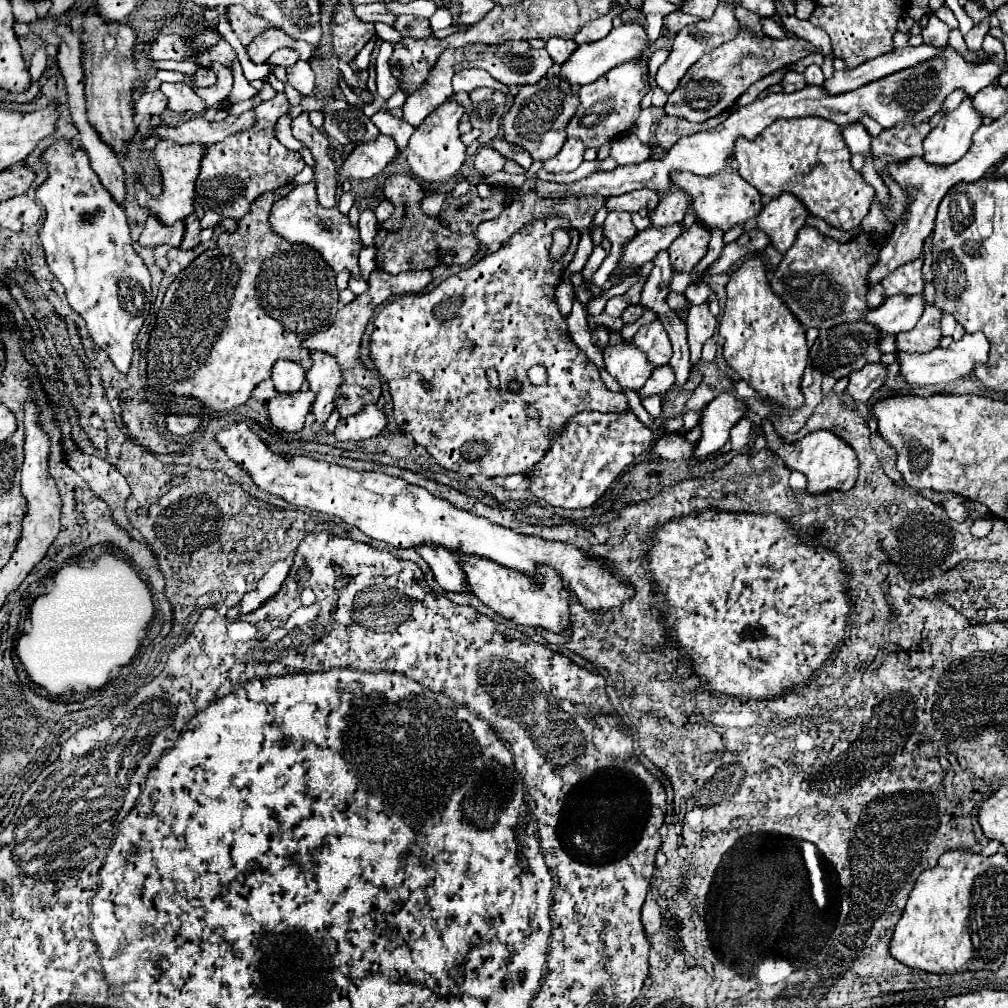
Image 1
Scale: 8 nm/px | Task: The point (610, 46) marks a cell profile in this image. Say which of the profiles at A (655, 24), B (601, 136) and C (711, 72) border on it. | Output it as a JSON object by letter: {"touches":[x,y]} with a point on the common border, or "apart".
{"A":{"touches":[646,30]},"B":{"touches":[609,69]},"C":"apart"}

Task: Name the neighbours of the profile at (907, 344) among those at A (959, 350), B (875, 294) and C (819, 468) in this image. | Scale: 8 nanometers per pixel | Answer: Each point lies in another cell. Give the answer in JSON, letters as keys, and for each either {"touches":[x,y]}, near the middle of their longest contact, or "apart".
{"A":{"touches":[918,352]},"B":"apart","C":"apart"}

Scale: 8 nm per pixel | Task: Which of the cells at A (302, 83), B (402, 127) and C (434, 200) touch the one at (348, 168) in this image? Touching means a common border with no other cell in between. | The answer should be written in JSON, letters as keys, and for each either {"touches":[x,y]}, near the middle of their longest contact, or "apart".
{"A":"apart","B":{"touches":[393,140]},"C":"apart"}

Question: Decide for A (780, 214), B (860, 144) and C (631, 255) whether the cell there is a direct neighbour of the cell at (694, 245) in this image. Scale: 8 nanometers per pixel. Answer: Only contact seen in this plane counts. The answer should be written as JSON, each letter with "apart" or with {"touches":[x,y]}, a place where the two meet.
{"A":"apart","B":"apart","C":{"touches":[676,238]}}

